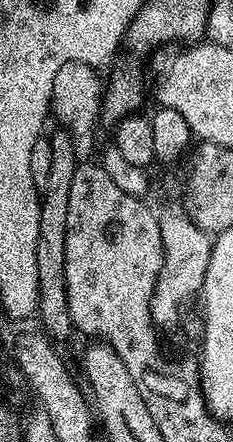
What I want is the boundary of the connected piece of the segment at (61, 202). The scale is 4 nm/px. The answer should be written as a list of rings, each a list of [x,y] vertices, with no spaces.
[[[55,128],[55,131],[50,131],[49,137],[53,148],[53,165],[49,167],[49,176],[42,179],[39,200],[41,224],[37,232],[37,280],[39,281],[37,318],[40,318],[52,330],[50,333],[55,335],[72,333],[73,330],[65,292],[65,236],[69,220],[69,188],[73,188],[73,176],[81,164],[81,158],[75,151],[76,139],[66,130]]]

